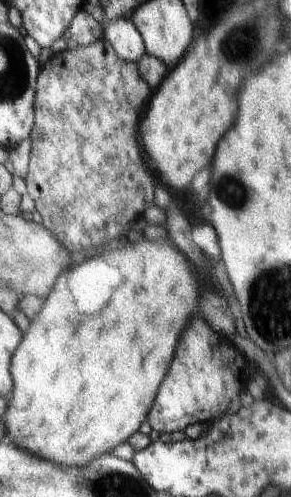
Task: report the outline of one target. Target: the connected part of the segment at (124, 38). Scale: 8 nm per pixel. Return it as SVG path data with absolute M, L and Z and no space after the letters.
M116 17L108 21L103 36L115 47L116 54L125 61L137 63L147 52L143 35L128 17Z

